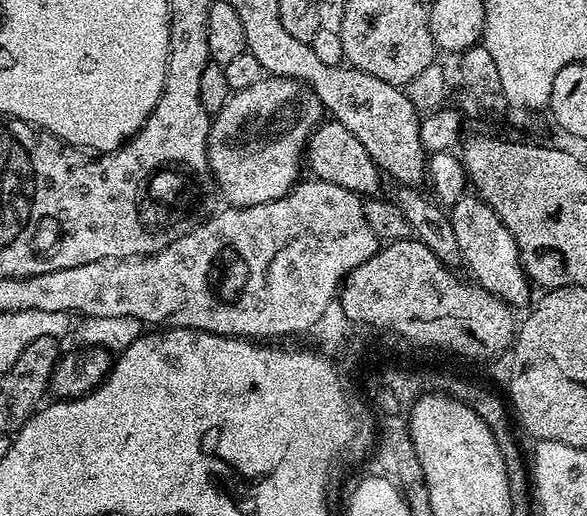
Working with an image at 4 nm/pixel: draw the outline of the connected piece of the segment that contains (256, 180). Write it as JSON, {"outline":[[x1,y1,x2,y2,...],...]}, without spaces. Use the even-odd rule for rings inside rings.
{"outline":[[265,74,250,89,230,96,208,131,208,169,221,193,228,195,229,204,253,207,287,195,301,178,307,141,324,114,311,86,290,77]]}

